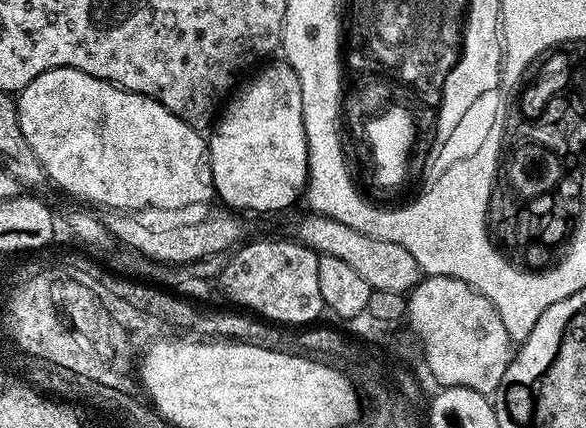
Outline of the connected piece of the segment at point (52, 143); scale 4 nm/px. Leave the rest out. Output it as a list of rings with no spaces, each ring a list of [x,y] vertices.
[[[54,68],[43,72],[29,86],[18,93],[17,107],[19,109],[19,129],[27,145],[33,150],[40,169],[60,188],[71,196],[80,196],[91,204],[100,204],[103,210],[139,210],[135,208],[191,208],[194,204],[203,204],[215,196],[215,183],[211,173],[211,150],[209,140],[200,129],[189,126],[177,114],[165,110],[161,102],[124,88],[110,84],[108,80],[93,78],[93,74],[85,74],[76,68]]]

